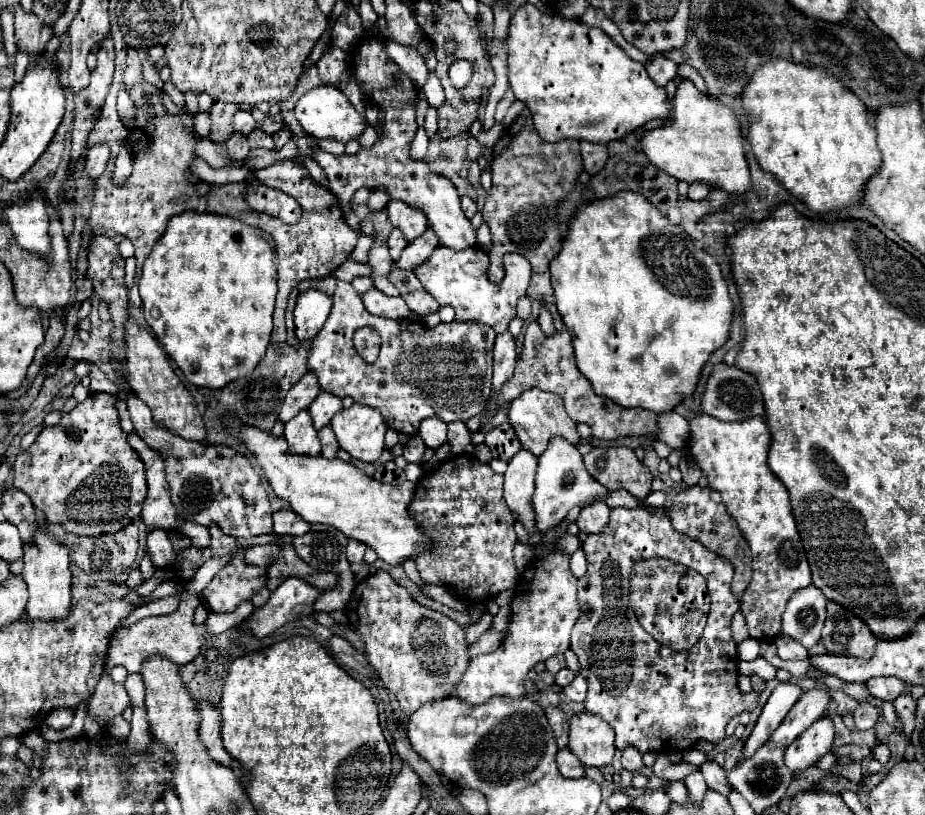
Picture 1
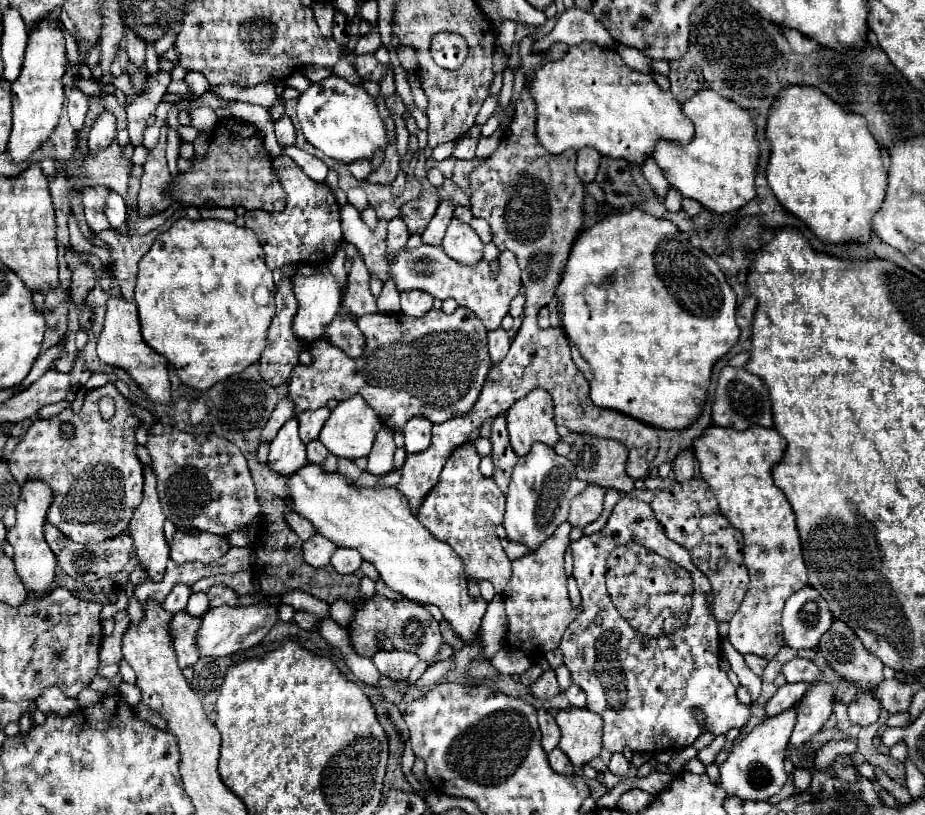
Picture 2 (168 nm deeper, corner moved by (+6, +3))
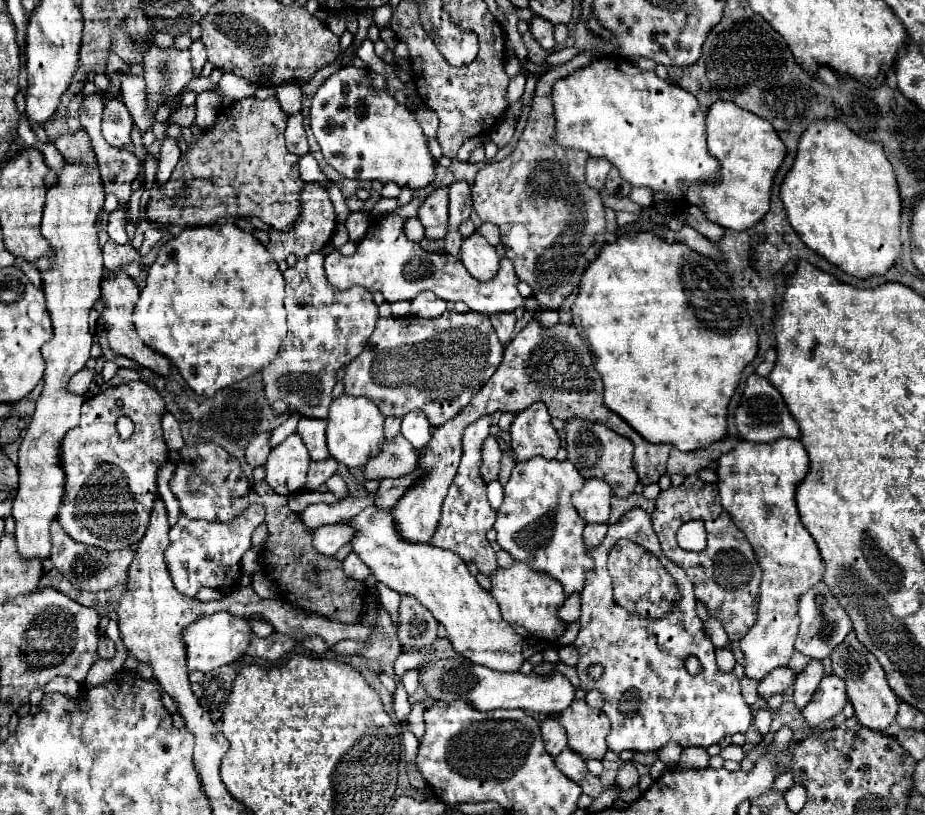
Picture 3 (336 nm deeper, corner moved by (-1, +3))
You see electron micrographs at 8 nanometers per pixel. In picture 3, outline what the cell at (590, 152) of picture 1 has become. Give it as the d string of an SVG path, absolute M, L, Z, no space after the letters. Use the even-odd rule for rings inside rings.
M589 158L587 160L587 184L601 190L609 170L611 170L611 164L605 158Z

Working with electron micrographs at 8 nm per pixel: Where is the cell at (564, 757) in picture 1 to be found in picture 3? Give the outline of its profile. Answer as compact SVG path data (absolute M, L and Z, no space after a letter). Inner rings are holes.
M565 748L557 758L555 758L555 764L557 768L569 778L569 780L575 780L575 782L581 782L587 774L587 766L585 766L585 760L579 758L579 754L575 754L571 748Z

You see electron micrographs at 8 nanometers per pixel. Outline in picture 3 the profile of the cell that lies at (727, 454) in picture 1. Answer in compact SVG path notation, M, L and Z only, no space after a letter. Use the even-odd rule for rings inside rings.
M779 438L773 444L755 444L755 442L739 440L733 452L723 454L719 458L717 486L719 486L721 504L731 514L739 530L743 530L743 534L747 536L749 544L755 550L759 566L763 570L757 624L739 642L739 648L745 656L745 664L743 664L745 676L753 680L761 680L771 670L789 664L793 656L793 642L799 630L799 616L797 616L799 598L823 578L823 560L821 560L819 548L811 538L811 534L801 524L797 514L797 502L795 502L795 490L801 484L801 480L807 476L807 472L809 472L809 456L803 450L803 444L799 440L789 440L789 438Z

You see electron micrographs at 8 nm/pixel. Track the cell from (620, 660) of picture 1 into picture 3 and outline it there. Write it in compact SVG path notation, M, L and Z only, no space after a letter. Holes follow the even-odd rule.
M631 510L617 524L609 526L605 540L589 550L595 560L595 570L587 572L587 584L581 598L581 630L575 640L579 652L579 678L583 690L599 690L605 698L603 712L611 720L611 732L607 744L613 752L657 752L669 740L675 740L683 748L717 744L723 736L737 732L745 734L751 724L751 708L741 696L739 678L733 672L721 672L715 664L715 646L701 632L701 620L695 614L693 584L677 564L665 558L659 538L653 532L651 518L645 510ZM617 540L631 540L639 546L651 546L651 554L663 562L663 568L679 584L679 602L675 602L673 614L665 614L659 620L641 618L621 608L613 600L611 576L607 572L607 554ZM697 656L701 672L691 676L685 670L685 660ZM601 664L605 668L601 680L589 680L589 666Z

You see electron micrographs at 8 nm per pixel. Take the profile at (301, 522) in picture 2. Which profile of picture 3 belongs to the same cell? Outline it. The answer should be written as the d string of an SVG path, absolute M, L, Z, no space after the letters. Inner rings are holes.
M331 524L313 530L313 546L325 556L333 556L341 546L349 544L355 536L355 528L349 524Z

